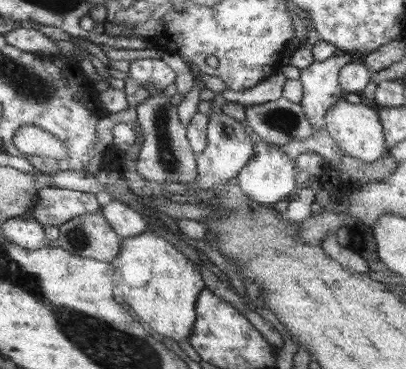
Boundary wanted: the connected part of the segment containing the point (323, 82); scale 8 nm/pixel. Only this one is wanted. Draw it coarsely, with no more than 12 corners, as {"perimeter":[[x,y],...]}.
{"perimeter":[[341,52],[300,70],[301,104],[314,129],[346,94],[339,73],[362,57]]}

